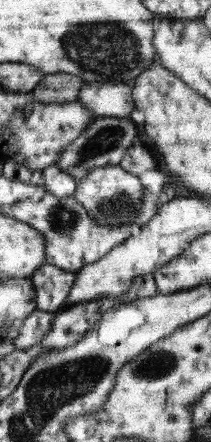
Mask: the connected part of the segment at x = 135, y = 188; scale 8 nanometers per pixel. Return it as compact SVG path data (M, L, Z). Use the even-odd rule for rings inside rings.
M120 165L102 166L78 181L74 197L81 202L97 225L123 225L139 211L143 190L138 175L125 171Z

